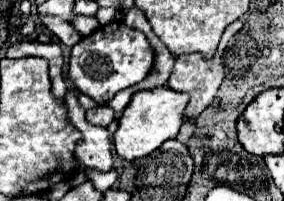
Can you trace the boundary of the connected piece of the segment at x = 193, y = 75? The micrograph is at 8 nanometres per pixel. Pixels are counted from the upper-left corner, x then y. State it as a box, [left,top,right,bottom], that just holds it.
[168,21,244,121]

